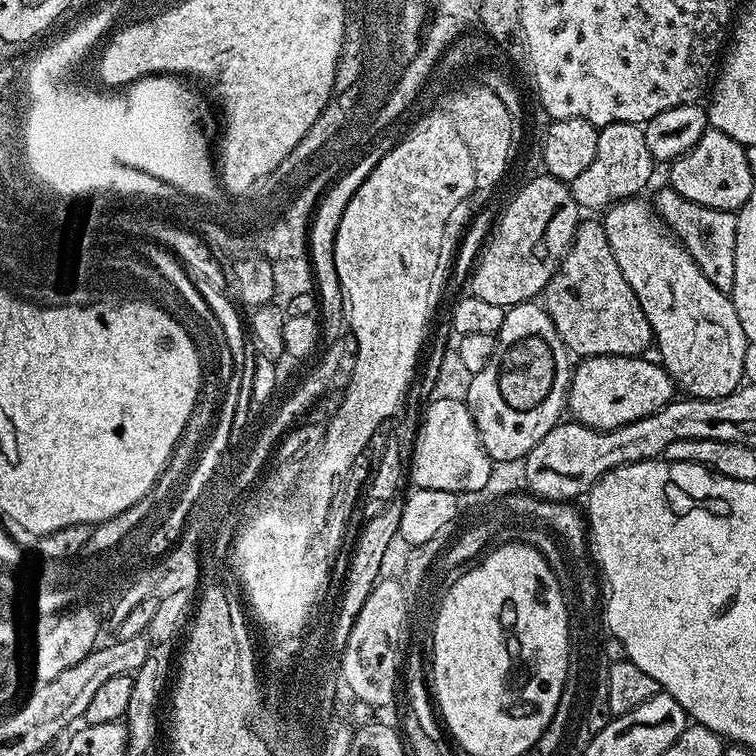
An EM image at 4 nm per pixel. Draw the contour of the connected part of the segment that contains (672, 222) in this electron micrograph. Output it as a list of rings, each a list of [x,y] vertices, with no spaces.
[[[664,186],[664,189],[654,199],[654,207],[660,214],[669,232],[684,245],[684,249],[694,258],[698,270],[718,286],[718,290],[731,293],[734,286],[734,250],[736,249],[736,212],[723,212],[717,208],[707,208],[698,202],[690,202],[690,198],[682,198],[671,186]]]

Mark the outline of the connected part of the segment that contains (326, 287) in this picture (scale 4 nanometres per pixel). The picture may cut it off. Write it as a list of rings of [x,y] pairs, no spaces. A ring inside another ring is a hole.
[[[376,139],[368,153],[360,158],[357,164],[350,167],[349,176],[335,183],[333,196],[328,196],[328,200],[324,201],[324,209],[320,210],[318,221],[311,222],[310,225],[307,251],[310,253],[311,271],[314,273],[314,292],[318,297],[318,312],[321,317],[324,315],[324,318],[322,317],[322,336],[328,342],[336,340],[346,332],[346,324],[338,318],[344,313],[344,299],[340,293],[340,283],[338,282],[338,274],[334,266],[336,231],[342,222],[342,214],[346,210],[350,198],[354,198],[358,186],[362,186],[362,182],[366,182],[370,170],[374,170],[374,166],[378,166],[378,162],[382,162],[384,155],[391,150],[393,141],[386,139]]]

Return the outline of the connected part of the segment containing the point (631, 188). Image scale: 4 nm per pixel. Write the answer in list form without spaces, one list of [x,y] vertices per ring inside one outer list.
[[[607,124],[598,134],[598,151],[594,153],[594,162],[570,181],[572,197],[581,210],[600,208],[607,210],[619,200],[636,198],[652,180],[654,161],[650,146],[646,146],[646,134],[638,124]]]

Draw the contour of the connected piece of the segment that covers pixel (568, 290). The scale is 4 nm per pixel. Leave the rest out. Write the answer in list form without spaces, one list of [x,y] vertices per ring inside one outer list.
[[[581,219],[570,250],[544,287],[542,305],[573,357],[644,356],[647,348],[653,347],[650,322],[634,290],[630,290],[630,282],[618,270],[614,250],[606,242],[606,230],[599,219]]]

